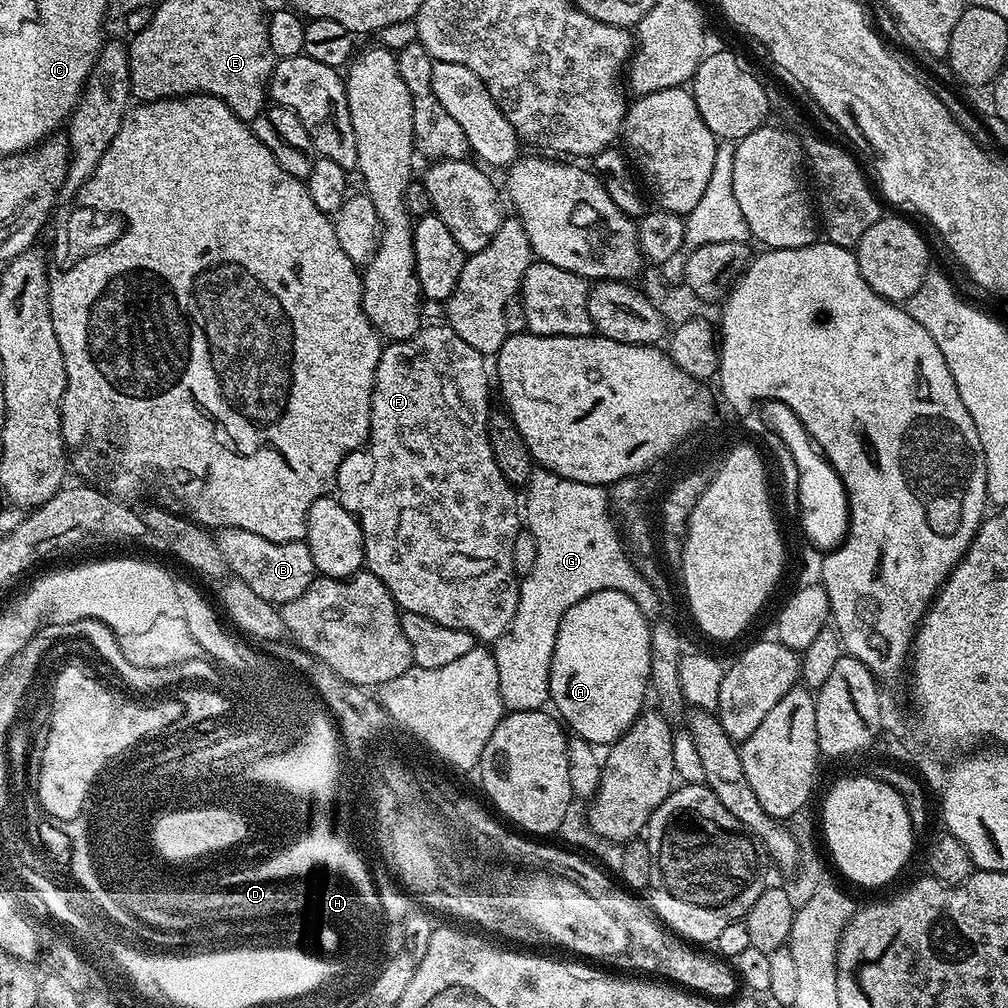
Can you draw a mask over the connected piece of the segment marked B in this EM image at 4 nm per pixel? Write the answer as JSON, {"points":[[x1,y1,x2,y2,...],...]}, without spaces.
{"points":[[235,526,221,527,219,532,220,537,217,535,214,543,216,549,224,555,231,575,246,582,246,586,250,586,258,598,266,598,266,602,282,606,306,594,318,575,314,558,310,558,310,550,304,540,275,544,270,542,270,538,258,538,258,534,238,530]]}

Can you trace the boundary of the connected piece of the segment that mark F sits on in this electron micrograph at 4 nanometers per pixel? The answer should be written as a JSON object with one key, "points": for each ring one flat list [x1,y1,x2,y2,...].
{"points":[[432,322,428,325,421,327,420,331,415,332,410,339,389,343,387,347,381,351,378,370,376,371,376,377,374,378,372,409,370,410,370,430,368,431,370,437,370,449,372,448,372,474,370,476,370,483,364,485,360,490,360,505,358,505,357,508,354,508,354,515,356,519,360,521,360,529,364,535,364,562,367,571,372,572,383,582,386,586,386,590,394,597,394,599,396,599,397,608,406,612,413,612,414,614,422,614,422,618,430,618,434,622,438,622,442,626,450,626,454,630,466,630,476,639,477,642,495,642,498,637,503,636,504,633,507,632,509,626,512,625,514,614,518,610,518,594,520,593,520,586,516,571,512,569,512,551,514,550,514,538,522,531,522,508,518,503,518,500,516,504,517,489,513,487,513,485,508,484,506,478,502,478,502,474,498,470,498,462,490,450,487,427,482,426,482,416,480,420,480,362,482,362,482,355,478,350,474,350,469,343,464,342,447,323]]}

